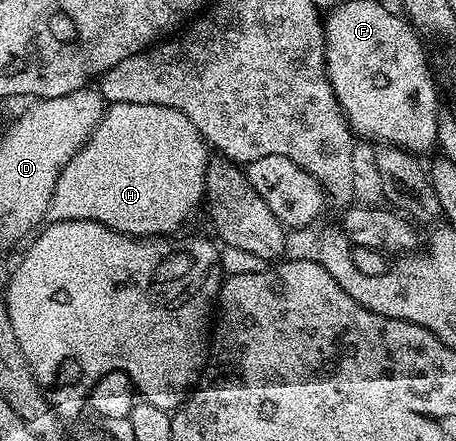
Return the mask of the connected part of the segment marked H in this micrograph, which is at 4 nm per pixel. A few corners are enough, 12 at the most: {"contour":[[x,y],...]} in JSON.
{"contour":[[108,105],[47,220],[163,237],[206,197],[182,111]]}

